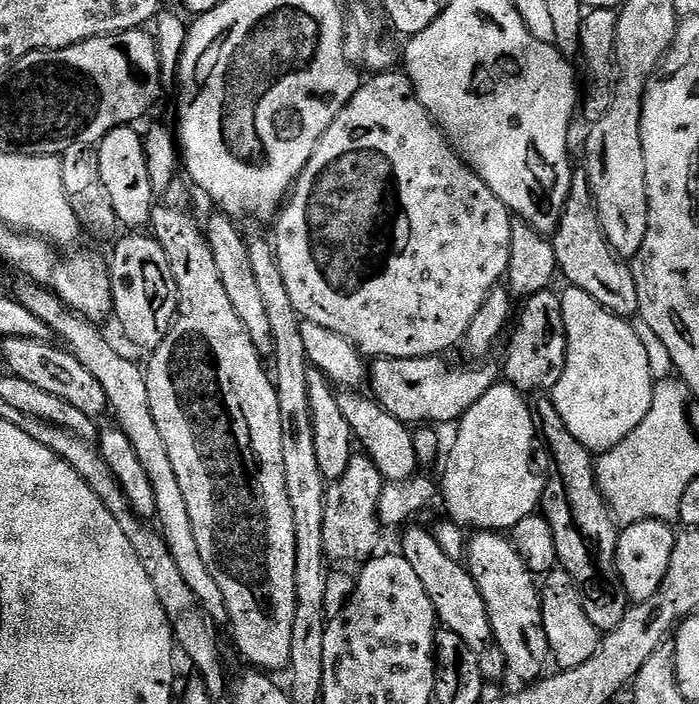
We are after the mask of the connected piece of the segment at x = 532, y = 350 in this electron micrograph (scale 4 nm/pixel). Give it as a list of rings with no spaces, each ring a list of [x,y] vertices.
[[[555,291],[539,292],[523,301],[524,309],[520,312],[520,321],[511,329],[512,341],[508,344],[508,357],[502,364],[502,372],[507,383],[524,394],[531,388],[540,388],[549,381],[555,382],[566,366],[568,353],[568,335],[562,314],[562,302]]]

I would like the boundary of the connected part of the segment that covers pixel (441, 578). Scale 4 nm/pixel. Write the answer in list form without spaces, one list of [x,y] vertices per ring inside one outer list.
[[[424,528],[403,529],[404,537],[400,540],[399,555],[404,556],[406,562],[418,574],[426,594],[430,594],[430,602],[436,611],[436,619],[447,631],[461,635],[466,641],[466,646],[474,650],[474,654],[480,663],[480,669],[485,681],[500,680],[506,676],[504,655],[496,645],[490,626],[490,614],[486,610],[486,602],[474,582],[474,578],[468,573],[467,567],[461,561],[450,558],[446,550],[436,541],[435,535]]]

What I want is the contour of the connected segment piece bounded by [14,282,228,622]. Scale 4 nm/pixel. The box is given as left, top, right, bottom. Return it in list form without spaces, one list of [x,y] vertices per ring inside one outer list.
[[[24,282],[24,285],[14,292],[14,296],[22,306],[26,306],[26,310],[30,310],[30,314],[34,314],[34,318],[42,318],[42,322],[50,326],[53,337],[63,342],[68,351],[76,355],[78,362],[82,362],[82,366],[86,366],[86,370],[90,370],[90,374],[98,378],[107,407],[116,415],[115,421],[126,434],[126,438],[130,438],[130,446],[134,446],[138,462],[142,462],[146,474],[150,474],[150,486],[154,490],[156,507],[154,520],[170,554],[174,556],[179,573],[190,586],[194,598],[202,602],[210,619],[217,622],[227,621],[228,611],[222,598],[222,590],[218,582],[214,582],[214,574],[206,570],[206,562],[202,562],[198,541],[194,538],[194,526],[190,526],[190,510],[186,510],[186,498],[182,498],[182,485],[178,482],[178,474],[174,474],[170,454],[166,454],[166,442],[162,442],[162,434],[158,434],[154,414],[150,414],[150,390],[146,390],[145,369],[141,365],[139,368],[134,361],[119,356],[115,346],[96,329],[99,327],[66,307],[51,288],[35,282]]]

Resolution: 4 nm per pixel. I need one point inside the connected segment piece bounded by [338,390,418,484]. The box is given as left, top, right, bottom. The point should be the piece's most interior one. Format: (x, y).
(387, 441)

